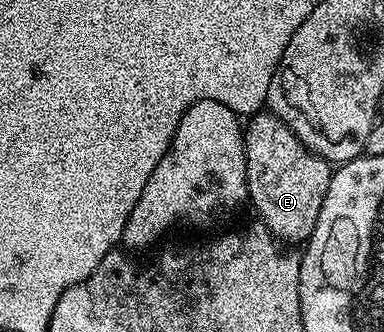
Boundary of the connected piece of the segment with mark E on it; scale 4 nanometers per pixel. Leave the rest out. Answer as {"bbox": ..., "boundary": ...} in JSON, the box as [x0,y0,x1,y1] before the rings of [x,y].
{"bbox":[243,112,333,243],"boundary":[[[270,112],[253,114],[246,119],[243,147],[247,197],[259,213],[256,214],[258,221],[274,238],[284,243],[306,243],[317,226],[317,216],[321,216],[321,204],[325,204],[325,192],[333,173],[332,163],[315,154],[277,115]]]}

